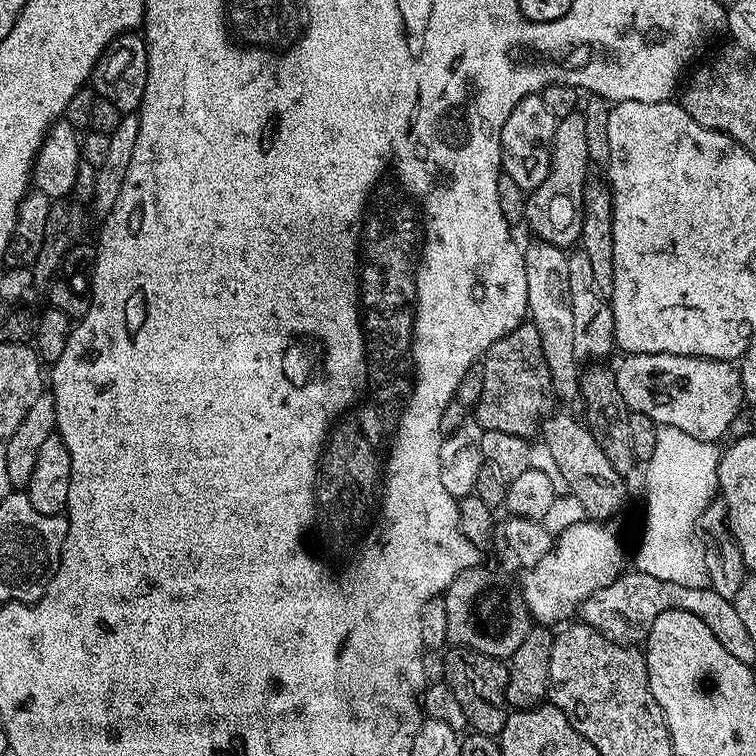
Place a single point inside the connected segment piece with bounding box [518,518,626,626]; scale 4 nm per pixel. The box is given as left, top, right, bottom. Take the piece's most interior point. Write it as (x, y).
(587, 556)

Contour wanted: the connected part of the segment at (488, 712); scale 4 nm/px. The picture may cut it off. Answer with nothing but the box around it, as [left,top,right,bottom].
[443,646,508,737]

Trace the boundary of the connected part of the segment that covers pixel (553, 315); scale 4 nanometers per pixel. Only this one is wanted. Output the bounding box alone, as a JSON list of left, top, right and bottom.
[523,239,582,400]

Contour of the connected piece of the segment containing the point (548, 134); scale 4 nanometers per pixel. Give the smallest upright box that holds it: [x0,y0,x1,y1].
[500,94,557,192]

